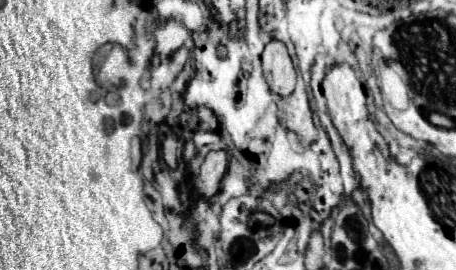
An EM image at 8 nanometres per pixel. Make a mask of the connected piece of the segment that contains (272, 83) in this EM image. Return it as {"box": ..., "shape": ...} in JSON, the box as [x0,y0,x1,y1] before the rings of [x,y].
{"box":[261,38,295,96],"shape":[[[275,38],[269,40],[261,54],[261,62],[271,92],[281,96],[291,94],[295,88],[295,68],[287,52],[287,46]]]}

